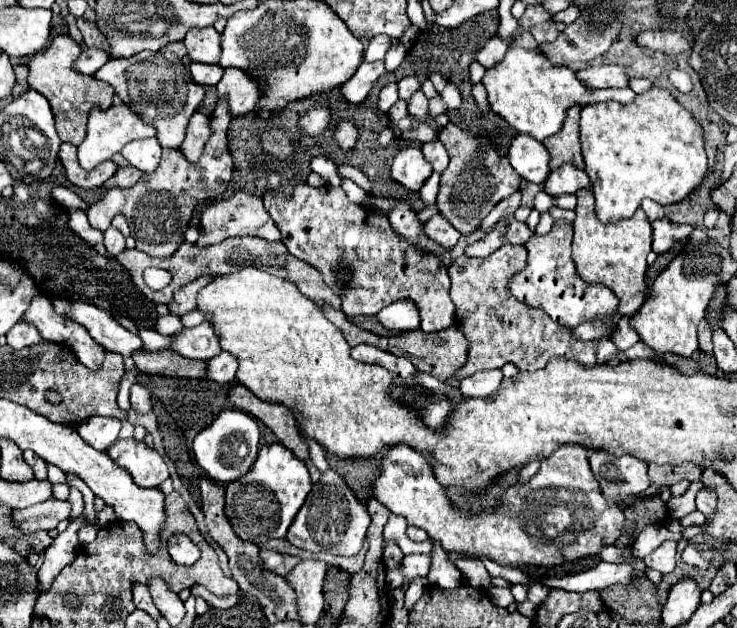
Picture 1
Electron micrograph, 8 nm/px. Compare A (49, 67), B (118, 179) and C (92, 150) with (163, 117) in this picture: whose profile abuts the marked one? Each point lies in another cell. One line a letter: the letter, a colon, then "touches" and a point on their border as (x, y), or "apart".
A: touches (104, 82)
B: apart
C: touches (141, 118)

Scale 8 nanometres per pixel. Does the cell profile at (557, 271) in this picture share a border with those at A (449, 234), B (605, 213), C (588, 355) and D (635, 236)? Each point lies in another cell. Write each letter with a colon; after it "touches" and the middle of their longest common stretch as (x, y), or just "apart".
A: apart
B: apart
C: touches (525, 302)
D: touches (584, 280)

